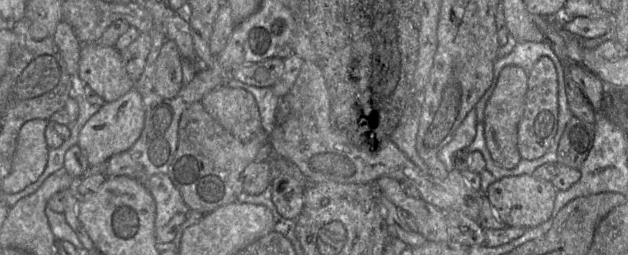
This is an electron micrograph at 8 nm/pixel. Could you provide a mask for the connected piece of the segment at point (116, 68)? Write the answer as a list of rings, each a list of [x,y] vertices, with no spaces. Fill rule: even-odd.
[[[84,43],[80,51],[76,76],[105,102],[114,101],[132,90],[121,52],[114,45],[96,43]]]

